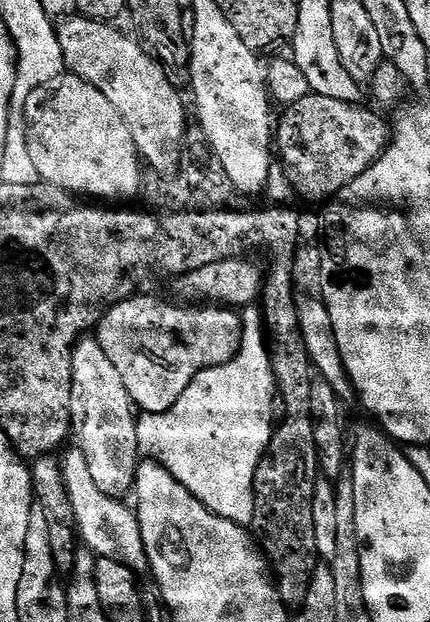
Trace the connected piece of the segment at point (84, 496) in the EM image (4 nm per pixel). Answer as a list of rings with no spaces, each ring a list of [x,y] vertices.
[[[75,449],[68,450],[63,452],[60,465],[66,483],[66,493],[70,495],[70,505],[74,507],[74,521],[79,540],[87,550],[93,551],[101,559],[118,561],[137,573],[147,572],[148,554],[144,551],[142,529],[136,519],[135,510],[129,504],[127,507],[127,502],[106,497],[106,493],[102,493],[90,478],[86,457],[82,457],[82,453]]]

